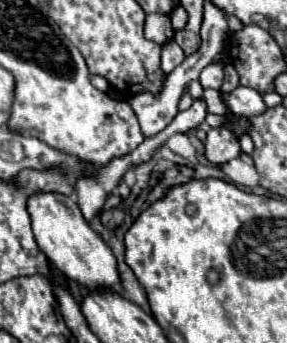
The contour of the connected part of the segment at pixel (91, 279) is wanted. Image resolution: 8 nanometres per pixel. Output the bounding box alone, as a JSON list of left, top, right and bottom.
[28,193,120,291]

